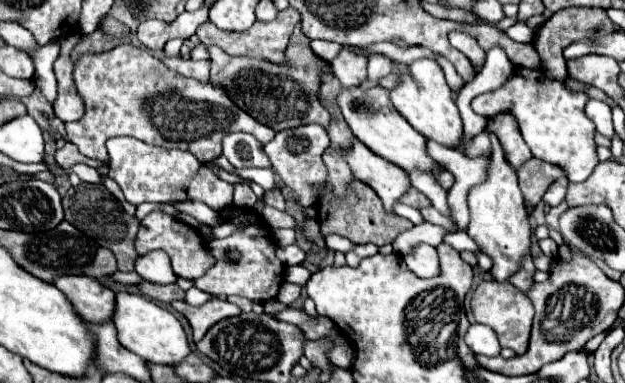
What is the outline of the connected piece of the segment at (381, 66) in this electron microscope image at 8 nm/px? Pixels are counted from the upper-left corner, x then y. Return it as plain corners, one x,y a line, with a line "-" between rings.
373,54
373,56
369,56
367,60
369,60
369,64
367,64
369,78
367,78
367,82
361,86
363,90
365,90
365,88
371,88
371,86
377,86
377,82
379,82
385,74
391,74
391,72
393,72
391,60
389,60
387,56
383,56
383,54

